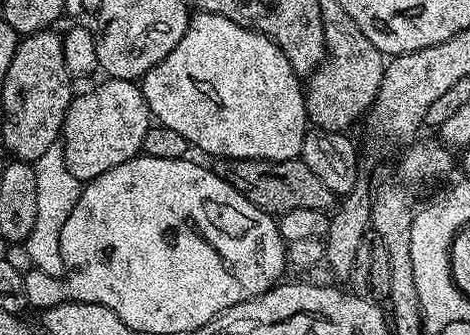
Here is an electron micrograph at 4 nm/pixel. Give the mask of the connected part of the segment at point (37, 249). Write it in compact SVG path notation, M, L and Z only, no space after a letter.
M60 139L52 143L48 150L40 155L40 159L33 162L33 167L36 175L36 222L32 233L24 242L24 249L33 264L31 266L37 272L45 274L46 277L60 279L65 276L63 257L60 255L60 233L82 194L82 183L68 169Z

